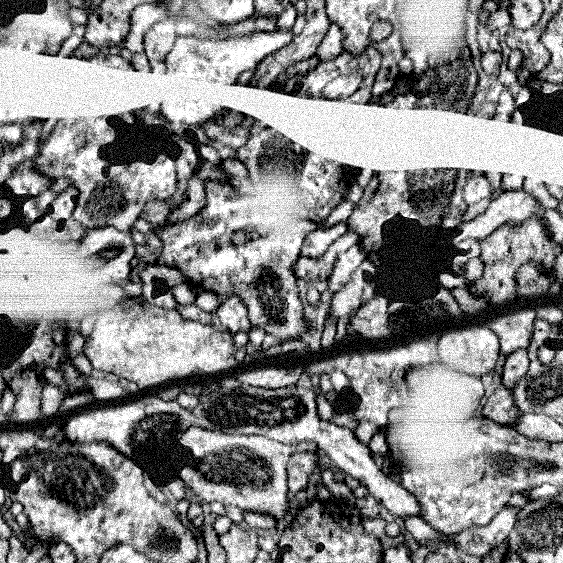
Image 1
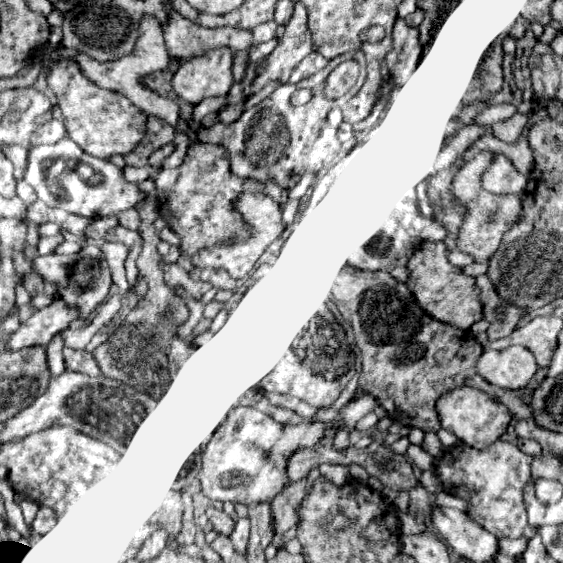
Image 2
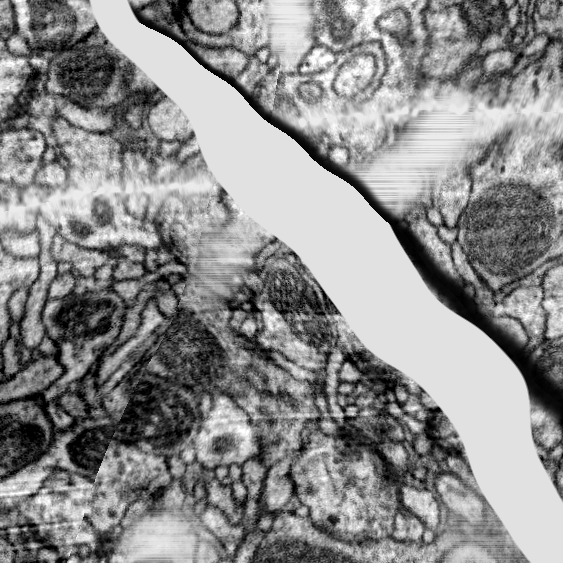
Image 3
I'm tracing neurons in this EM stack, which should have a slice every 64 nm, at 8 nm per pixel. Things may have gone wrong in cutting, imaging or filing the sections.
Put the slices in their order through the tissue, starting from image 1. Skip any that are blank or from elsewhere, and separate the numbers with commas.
1, 2, 3

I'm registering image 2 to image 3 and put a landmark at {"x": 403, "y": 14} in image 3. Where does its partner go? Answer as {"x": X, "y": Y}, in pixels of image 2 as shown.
{"x": 382, "y": 27}

